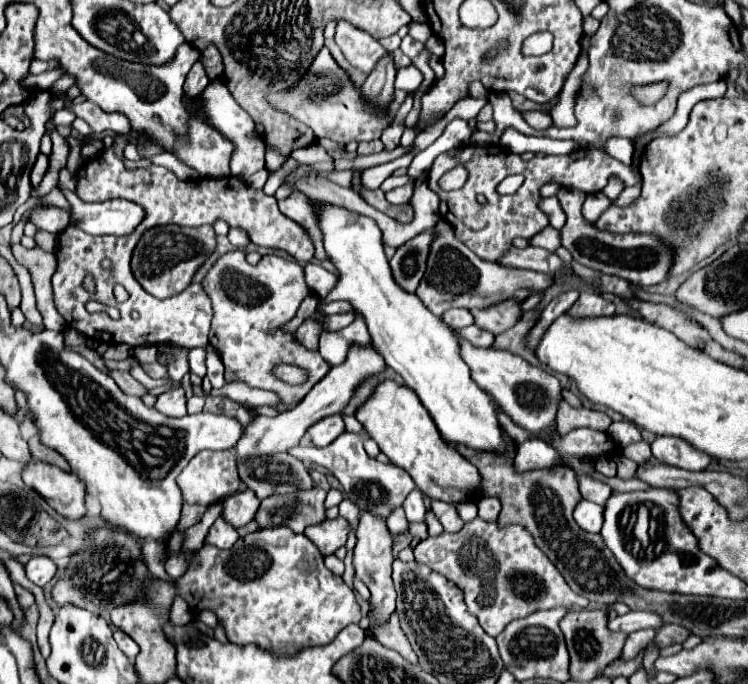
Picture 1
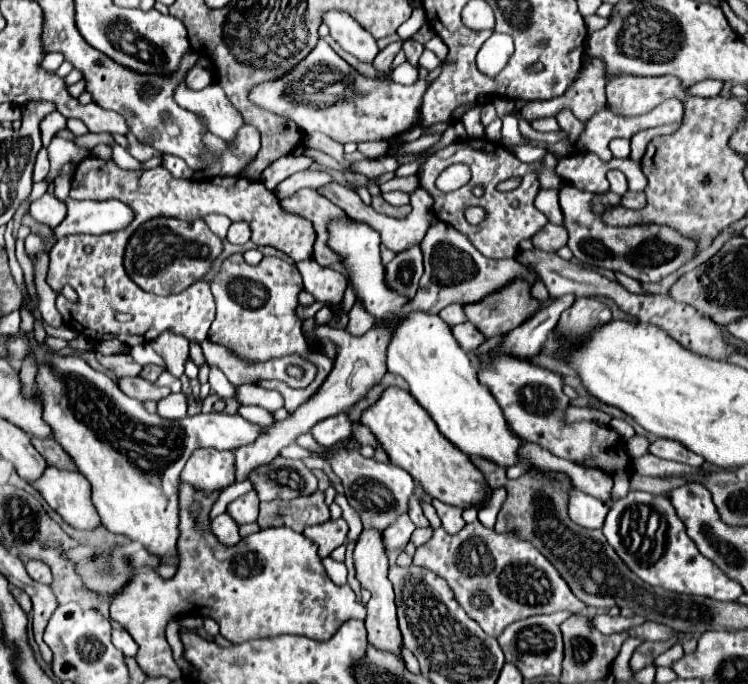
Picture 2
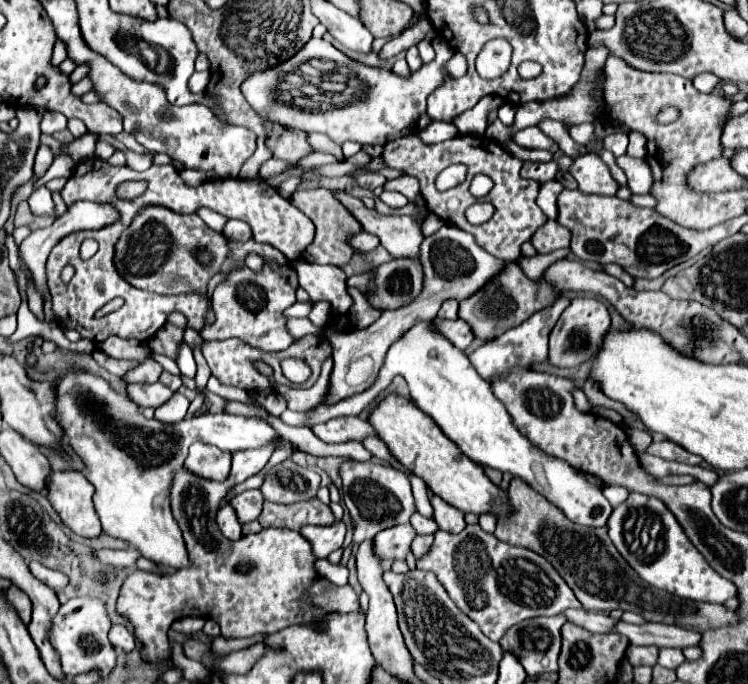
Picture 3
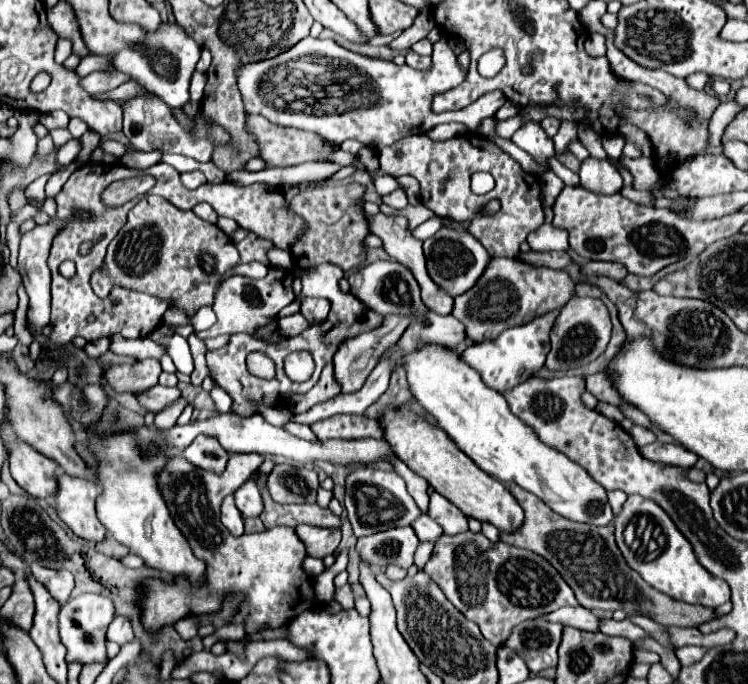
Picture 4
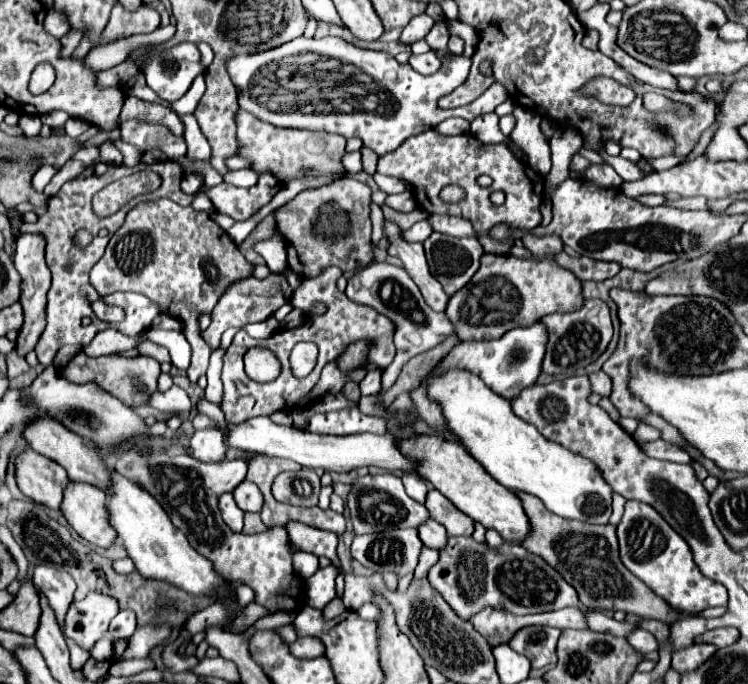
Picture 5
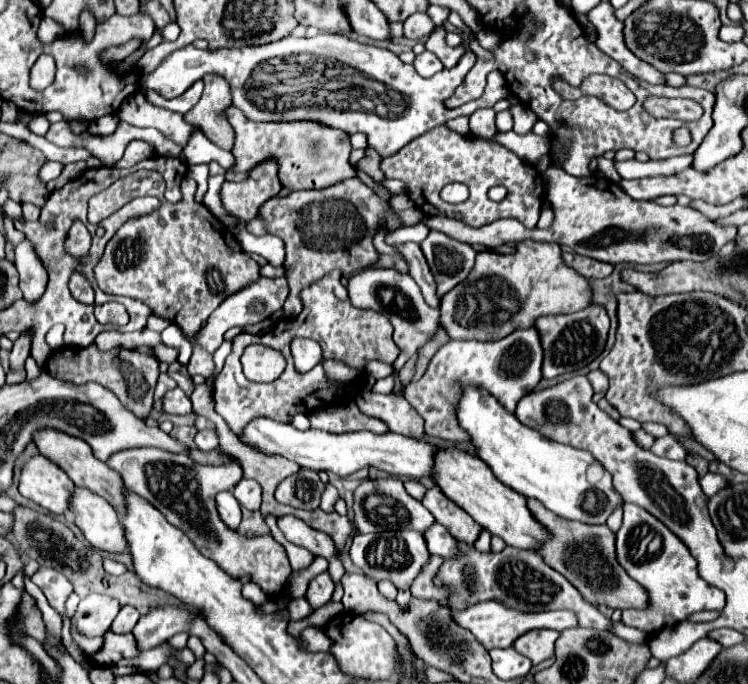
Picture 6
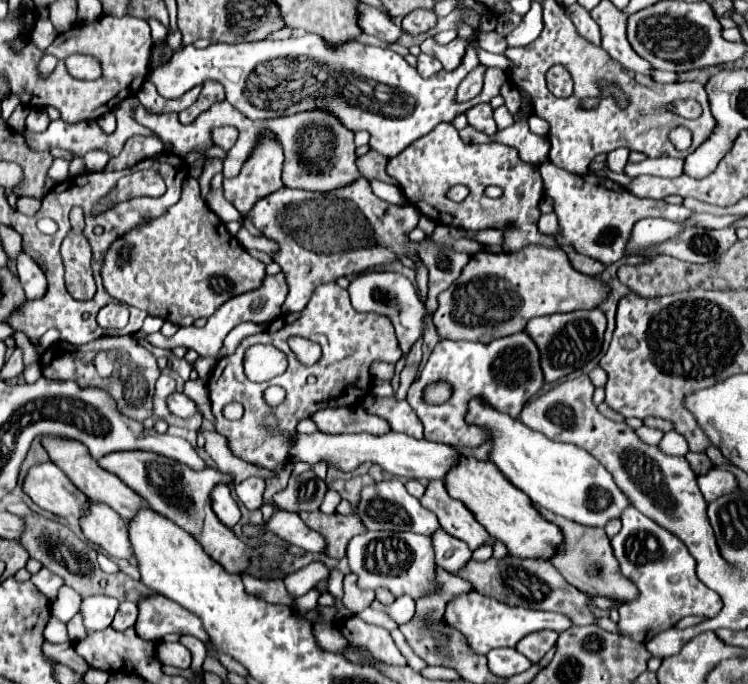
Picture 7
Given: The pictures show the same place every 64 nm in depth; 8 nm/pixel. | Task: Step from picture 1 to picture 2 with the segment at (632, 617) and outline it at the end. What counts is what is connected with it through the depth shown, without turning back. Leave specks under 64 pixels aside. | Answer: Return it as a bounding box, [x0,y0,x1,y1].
[590,612,644,634]

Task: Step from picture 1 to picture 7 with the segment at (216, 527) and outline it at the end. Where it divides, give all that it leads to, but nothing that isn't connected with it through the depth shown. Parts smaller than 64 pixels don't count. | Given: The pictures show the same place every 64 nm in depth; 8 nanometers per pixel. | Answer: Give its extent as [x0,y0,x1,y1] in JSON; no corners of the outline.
[210,484,240,528]

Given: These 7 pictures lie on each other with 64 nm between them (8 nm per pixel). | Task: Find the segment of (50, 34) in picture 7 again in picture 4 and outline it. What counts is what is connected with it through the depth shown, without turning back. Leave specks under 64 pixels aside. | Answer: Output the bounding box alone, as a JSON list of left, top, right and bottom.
[48,2,88,56]

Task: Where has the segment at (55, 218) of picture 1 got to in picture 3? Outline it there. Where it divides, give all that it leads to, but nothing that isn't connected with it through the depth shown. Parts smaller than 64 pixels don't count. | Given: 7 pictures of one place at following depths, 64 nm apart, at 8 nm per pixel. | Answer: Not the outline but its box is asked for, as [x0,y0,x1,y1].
[28,186,56,218]

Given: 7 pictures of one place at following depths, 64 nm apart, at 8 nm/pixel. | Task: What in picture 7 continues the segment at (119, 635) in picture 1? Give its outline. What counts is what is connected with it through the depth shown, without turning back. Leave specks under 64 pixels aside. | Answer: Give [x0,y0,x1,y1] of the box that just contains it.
[112,602,138,630]

